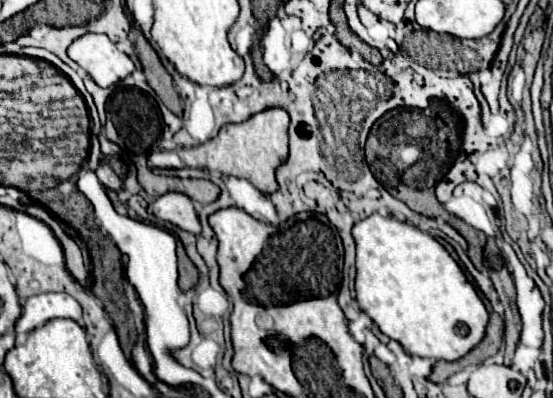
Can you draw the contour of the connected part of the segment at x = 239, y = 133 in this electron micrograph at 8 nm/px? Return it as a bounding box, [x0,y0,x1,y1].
[179,107,289,195]

